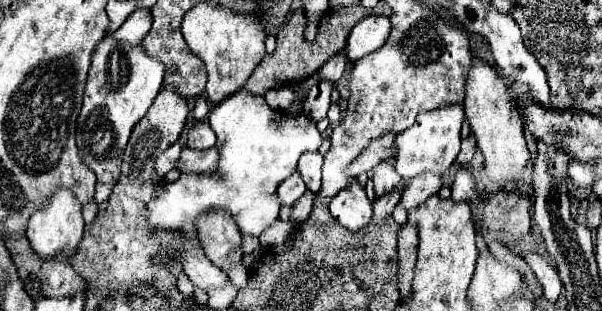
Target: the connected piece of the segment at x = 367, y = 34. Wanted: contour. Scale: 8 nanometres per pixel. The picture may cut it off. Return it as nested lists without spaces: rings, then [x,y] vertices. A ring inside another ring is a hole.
[[[365,17],[361,19],[347,41],[347,59],[357,61],[377,49],[381,49],[389,37],[391,21],[387,17]]]

